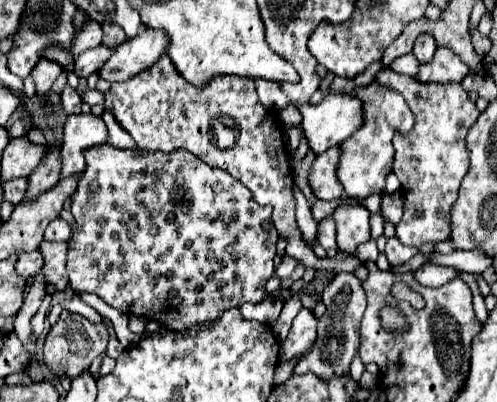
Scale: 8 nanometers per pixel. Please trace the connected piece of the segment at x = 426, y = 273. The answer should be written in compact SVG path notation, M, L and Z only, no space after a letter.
M423 264L415 276L421 284L425 286L441 286L445 282L451 282L453 278L457 278L461 270L455 270L455 268L447 268L447 266L437 266L437 264Z

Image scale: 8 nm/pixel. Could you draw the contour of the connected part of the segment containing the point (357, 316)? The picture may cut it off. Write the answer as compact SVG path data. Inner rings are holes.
M341 272L335 280L323 290L321 302L325 304L325 314L317 320L317 338L309 354L305 354L293 368L293 374L313 372L321 380L331 380L333 376L343 378L349 374L353 356L359 350L359 326L367 306L365 292L361 292L361 280L351 272Z

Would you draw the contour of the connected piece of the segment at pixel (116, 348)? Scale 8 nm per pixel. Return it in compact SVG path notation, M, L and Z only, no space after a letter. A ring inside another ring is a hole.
M103 317L103 322L106 324L107 330L110 335L109 346L107 346L107 356L111 356L111 358L115 358L115 360L117 360L117 358L119 358L119 354L123 352L123 346L119 344L119 340L117 340L115 331L110 320L106 317Z

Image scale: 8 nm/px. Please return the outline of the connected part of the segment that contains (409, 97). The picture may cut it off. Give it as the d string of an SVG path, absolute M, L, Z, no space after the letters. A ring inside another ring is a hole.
M381 70L375 78L379 84L397 90L411 112L415 114L415 128L401 136L397 134L393 172L403 186L405 212L395 228L395 236L405 246L421 246L427 242L441 242L449 238L449 208L457 200L461 180L469 170L469 156L465 148L465 136L477 122L479 110L469 100L467 90L461 84L433 84L419 82L393 70Z

